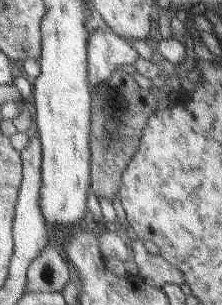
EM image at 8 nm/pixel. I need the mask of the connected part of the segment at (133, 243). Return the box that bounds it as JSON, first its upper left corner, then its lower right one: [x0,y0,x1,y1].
[128,238,183,288]

